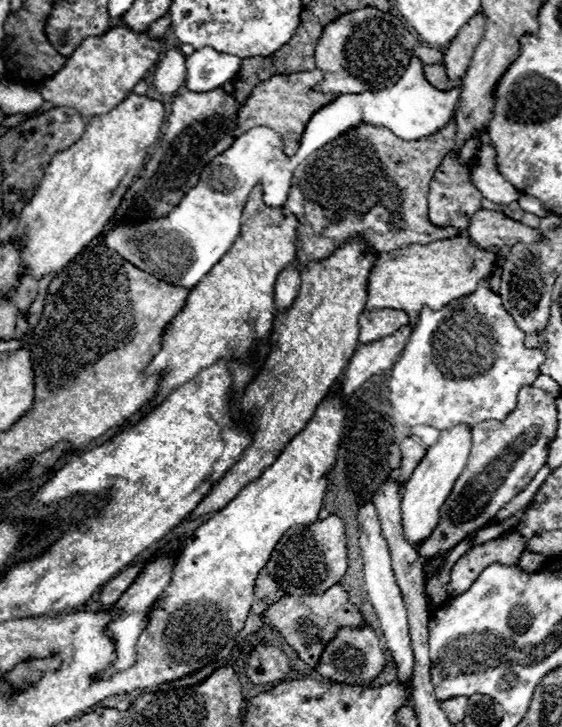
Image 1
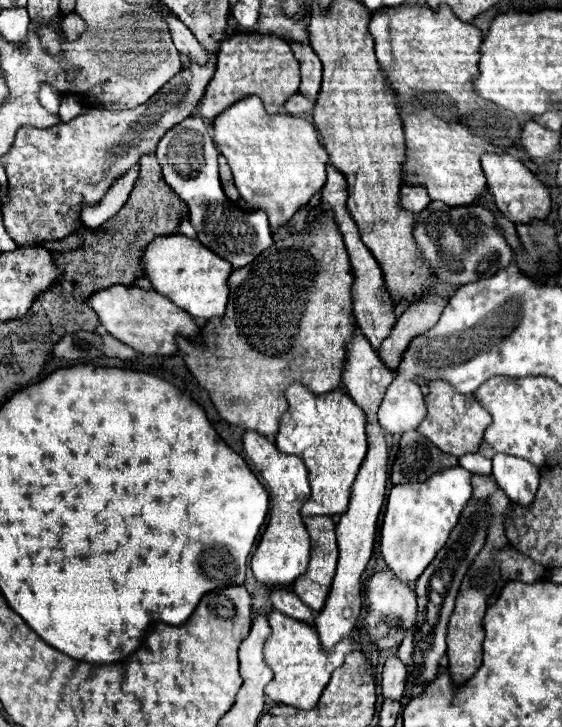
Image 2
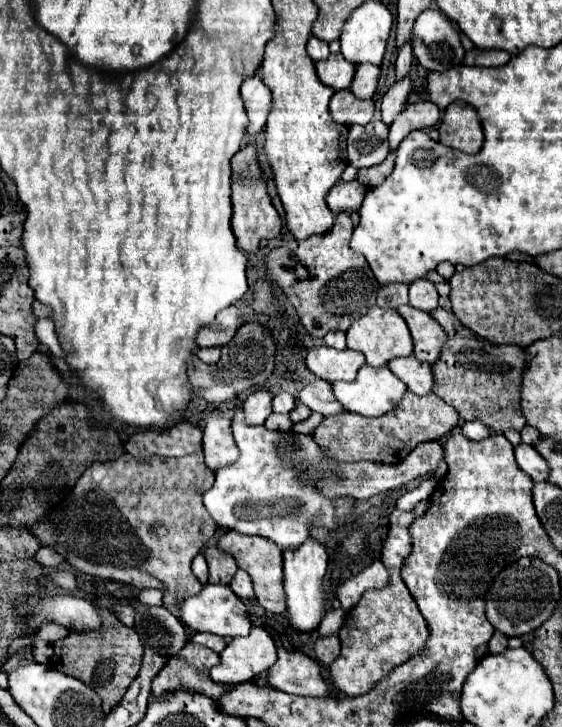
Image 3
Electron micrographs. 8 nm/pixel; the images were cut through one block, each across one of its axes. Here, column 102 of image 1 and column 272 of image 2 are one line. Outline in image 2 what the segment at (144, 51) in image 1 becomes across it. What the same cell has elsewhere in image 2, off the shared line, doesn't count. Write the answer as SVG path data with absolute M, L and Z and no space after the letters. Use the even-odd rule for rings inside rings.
M236 32L226 40L222 40L220 44L218 68L206 88L202 102L196 108L196 116L204 120L212 120L226 106L234 104L244 96L258 96L264 102L266 112L274 114L280 112L284 102L298 92L298 86L300 86L298 60L294 58L288 42L284 42L278 36Z

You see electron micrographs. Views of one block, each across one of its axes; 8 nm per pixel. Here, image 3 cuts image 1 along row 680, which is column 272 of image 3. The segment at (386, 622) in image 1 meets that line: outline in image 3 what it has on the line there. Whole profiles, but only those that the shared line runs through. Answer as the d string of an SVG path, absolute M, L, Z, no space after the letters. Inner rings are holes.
M280 392L274 396L272 406L274 406L274 412L286 412L288 414L296 406L296 398L288 392Z

